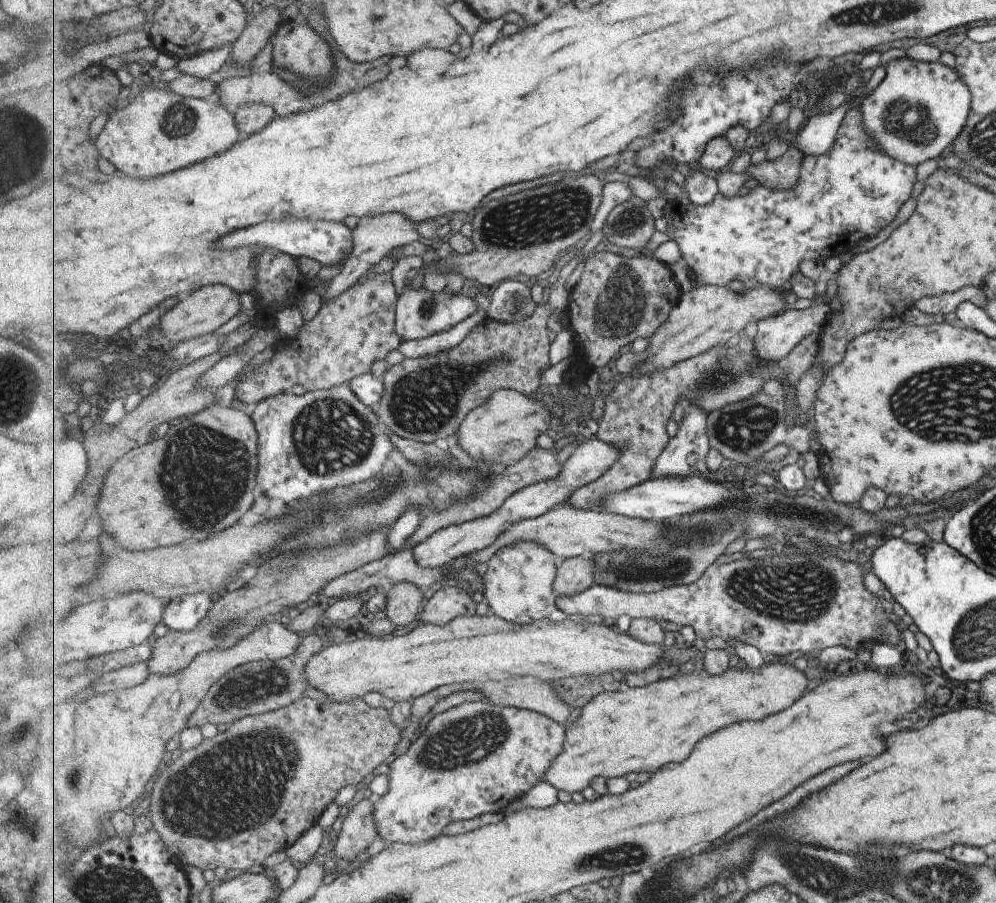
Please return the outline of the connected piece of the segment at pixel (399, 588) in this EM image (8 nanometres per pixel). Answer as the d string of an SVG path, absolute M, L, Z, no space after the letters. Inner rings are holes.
M400 582L386 590L386 614L393 624L407 625L415 620L421 604L425 603L429 592L414 582Z

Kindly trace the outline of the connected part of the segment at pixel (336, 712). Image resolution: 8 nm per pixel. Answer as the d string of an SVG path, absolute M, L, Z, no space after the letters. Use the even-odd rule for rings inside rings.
M305 697L269 714L249 715L246 720L241 719L235 725L230 724L226 731L217 736L204 738L201 746L171 756L163 774L157 778L157 788L151 794L152 802L148 814L164 841L168 845L176 843L181 851L179 857L184 863L197 866L203 871L213 870L219 866L239 871L251 870L255 866L263 868L269 854L291 848L309 828L318 823L327 807L336 802L342 788L355 787L359 782L363 782L369 774L374 773L377 766L381 766L391 754L396 753L395 748L399 742L401 742L399 727L391 722L389 709L372 707L363 699L354 699L350 703L333 703L329 700L319 702ZM265 748L267 748L267 788L265 788Z

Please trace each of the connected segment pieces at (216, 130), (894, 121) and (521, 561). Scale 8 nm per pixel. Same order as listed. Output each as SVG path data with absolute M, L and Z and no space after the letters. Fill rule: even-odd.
M165 84L140 88L138 96L131 100L132 103L113 114L95 139L95 146L100 154L103 154L107 160L111 160L121 172L125 172L131 178L147 180L153 176L171 174L171 172L187 168L195 162L223 154L239 142L241 134L237 128L236 117L224 106L221 106L217 100L214 98L185 98L177 93L168 93L164 88Z
M909 57L885 61L872 94L860 103L864 129L887 156L908 165L939 156L961 132L971 93L954 68Z
M519 541L504 546L487 562L481 597L500 617L515 624L543 619L565 622L569 616L556 605L554 592L560 560L549 547L537 541Z

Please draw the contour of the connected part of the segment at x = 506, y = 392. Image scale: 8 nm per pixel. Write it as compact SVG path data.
M498 389L485 404L471 411L457 432L458 444L473 459L489 462L497 456L519 462L537 446L537 438L553 426L547 404L515 389Z

